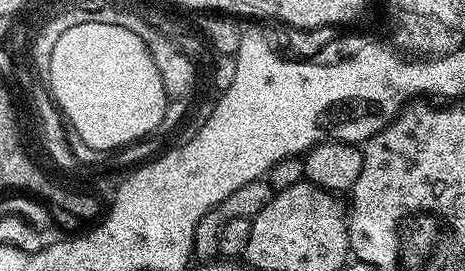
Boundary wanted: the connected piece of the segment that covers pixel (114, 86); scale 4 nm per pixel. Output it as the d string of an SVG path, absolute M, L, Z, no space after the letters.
M88 20L76 27L68 27L68 31L60 35L52 50L50 92L69 128L80 135L90 148L109 151L130 145L148 136L153 129L157 130L168 104L160 71L140 35L110 21L92 23Z

